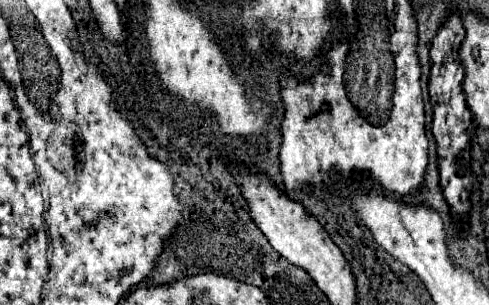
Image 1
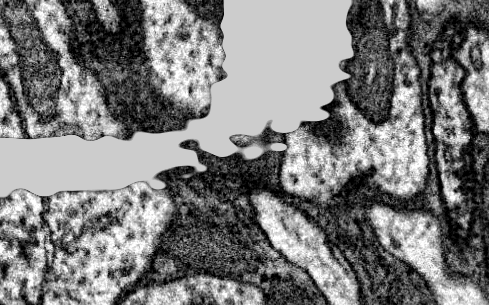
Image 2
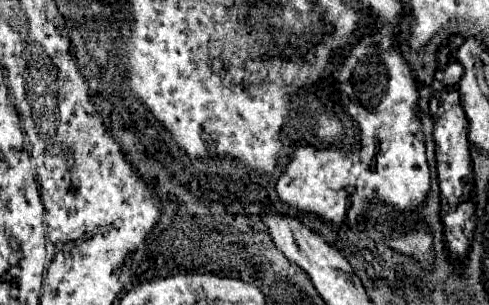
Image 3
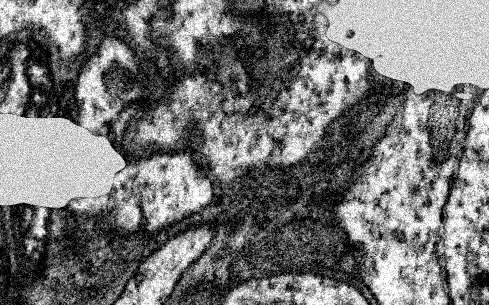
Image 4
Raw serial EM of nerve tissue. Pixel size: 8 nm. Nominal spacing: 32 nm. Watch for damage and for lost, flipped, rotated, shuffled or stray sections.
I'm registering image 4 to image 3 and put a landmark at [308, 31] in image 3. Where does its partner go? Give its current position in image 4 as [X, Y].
[180, 31]

